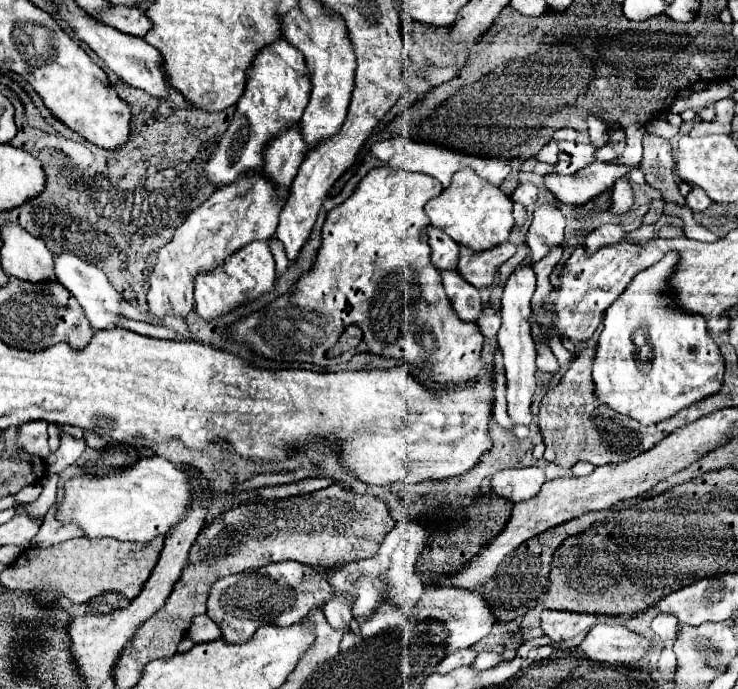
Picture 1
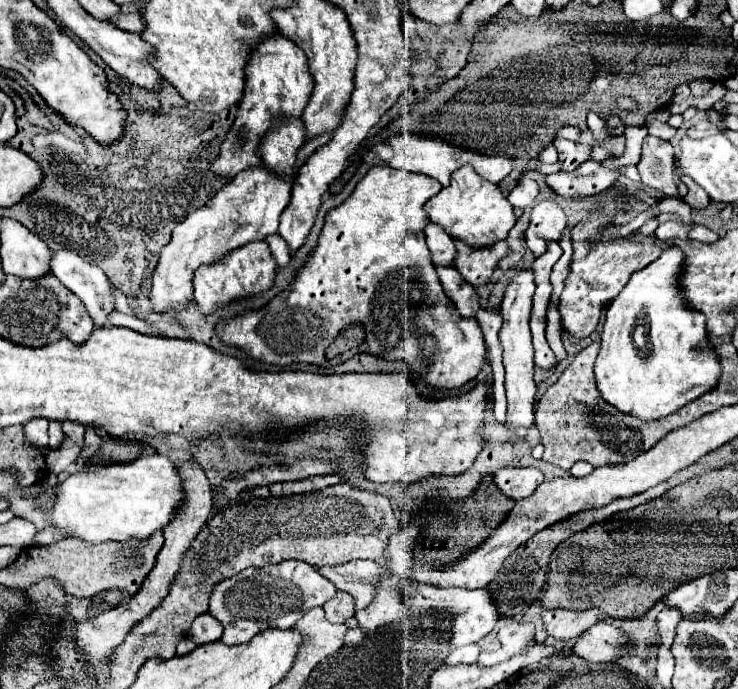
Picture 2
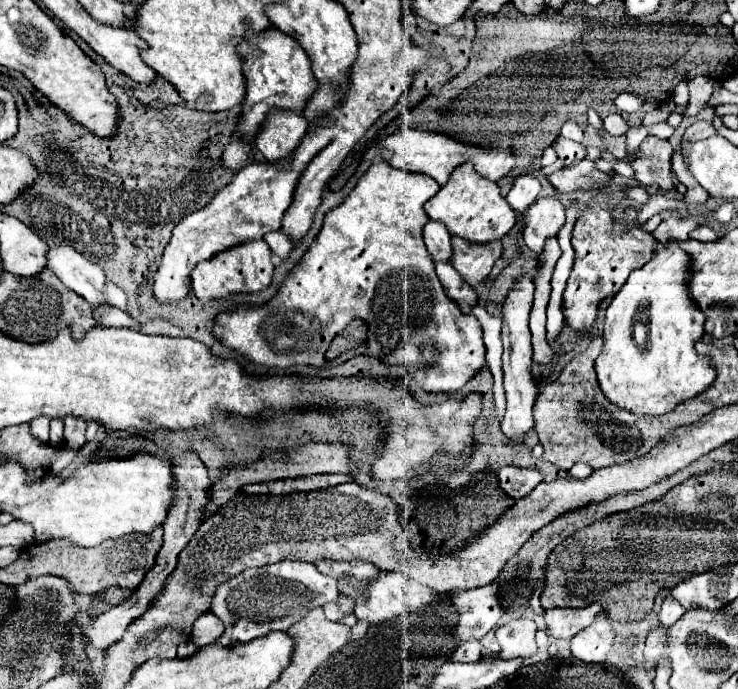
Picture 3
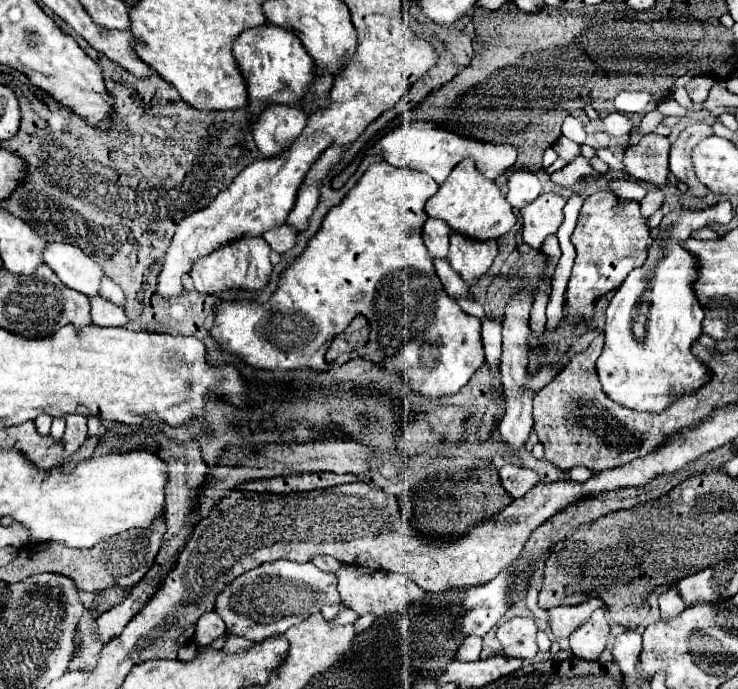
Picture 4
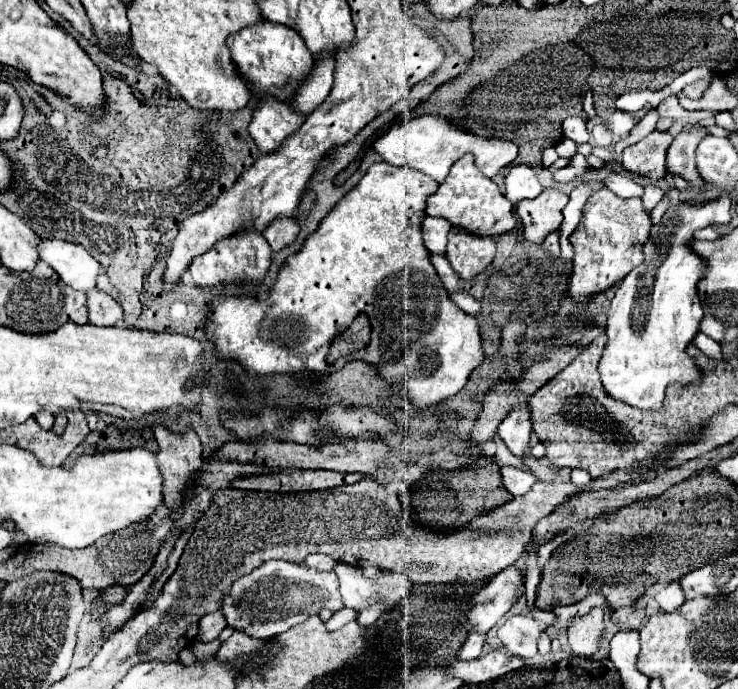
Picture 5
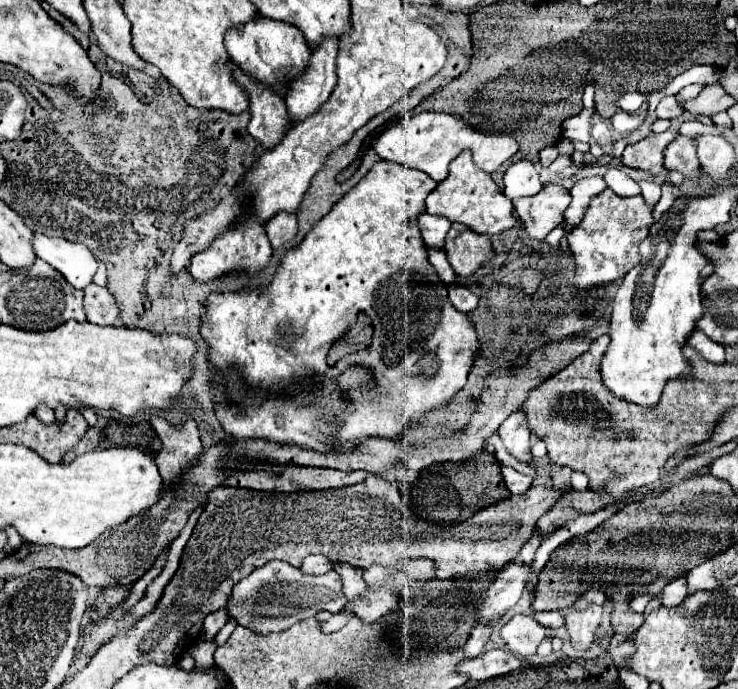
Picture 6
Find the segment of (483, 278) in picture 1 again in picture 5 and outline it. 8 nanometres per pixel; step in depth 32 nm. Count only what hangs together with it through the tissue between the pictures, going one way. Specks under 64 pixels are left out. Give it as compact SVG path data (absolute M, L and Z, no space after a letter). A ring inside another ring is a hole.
M452 226L448 234L446 258L464 280L470 280L482 272L494 256L496 246L492 238L476 238L476 234L466 234L466 230Z

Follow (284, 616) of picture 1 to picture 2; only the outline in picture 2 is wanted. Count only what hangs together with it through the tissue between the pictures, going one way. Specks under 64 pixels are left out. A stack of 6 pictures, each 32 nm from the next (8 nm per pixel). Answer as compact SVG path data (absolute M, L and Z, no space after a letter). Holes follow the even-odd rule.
M284 560L262 568L246 568L242 574L222 580L214 586L208 612L224 626L220 642L234 646L250 642L256 634L268 628L292 628L308 610L324 606L336 592L334 582L324 578L314 566L300 560Z

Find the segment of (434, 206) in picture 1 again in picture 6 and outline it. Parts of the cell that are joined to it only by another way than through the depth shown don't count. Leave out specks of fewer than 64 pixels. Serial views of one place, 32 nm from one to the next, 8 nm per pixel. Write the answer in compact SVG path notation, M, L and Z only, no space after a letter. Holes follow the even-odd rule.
M464 150L462 154L458 154L458 158L454 158L454 162L450 162L448 178L442 180L426 198L426 212L446 216L450 222L460 222L478 234L500 234L516 224L510 198L506 198L506 194L490 174L474 166L468 150Z

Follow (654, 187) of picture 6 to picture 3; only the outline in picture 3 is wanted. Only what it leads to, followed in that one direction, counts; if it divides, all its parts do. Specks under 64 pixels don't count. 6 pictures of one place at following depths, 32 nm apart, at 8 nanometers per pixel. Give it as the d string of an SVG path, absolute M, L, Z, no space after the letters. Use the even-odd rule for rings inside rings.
M653 194L639 213L635 225L643 225L648 219L664 210L677 210L682 218L689 215L686 205L677 199L669 199L664 194Z

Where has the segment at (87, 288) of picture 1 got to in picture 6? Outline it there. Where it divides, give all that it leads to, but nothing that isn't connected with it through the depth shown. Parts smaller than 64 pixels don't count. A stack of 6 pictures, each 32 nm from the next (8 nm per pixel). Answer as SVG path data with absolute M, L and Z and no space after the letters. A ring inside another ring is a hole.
M34 234L32 246L36 256L56 268L74 288L84 290L92 282L92 276L96 272L96 260L84 244Z

